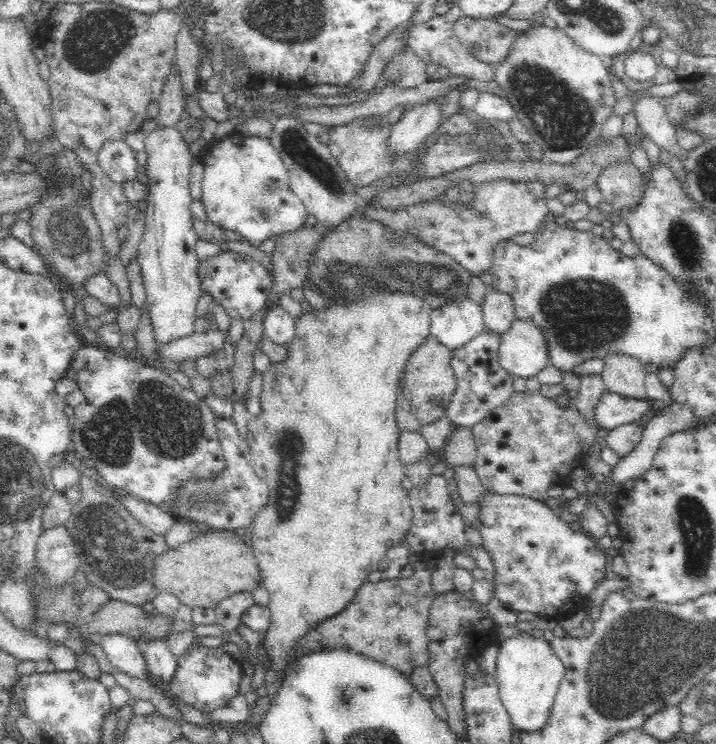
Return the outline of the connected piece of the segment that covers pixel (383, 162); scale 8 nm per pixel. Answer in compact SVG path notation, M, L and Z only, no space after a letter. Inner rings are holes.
M350 122L341 125L334 125L329 130L329 149L336 155L340 161L342 169L348 175L350 181L356 183L356 186L370 185L376 178L380 178L390 172L392 162L385 157L384 137L389 128L380 128L380 130L364 130L359 124Z

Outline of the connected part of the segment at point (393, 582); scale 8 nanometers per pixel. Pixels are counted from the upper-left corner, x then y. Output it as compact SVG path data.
M409 558L414 574L408 578L380 579L376 583L366 581L356 593L346 610L332 620L326 620L316 628L304 643L312 652L346 650L360 654L368 660L384 666L391 666L411 680L416 668L428 669L430 660L430 637L428 620L432 602L437 593L434 590L431 573L419 558Z

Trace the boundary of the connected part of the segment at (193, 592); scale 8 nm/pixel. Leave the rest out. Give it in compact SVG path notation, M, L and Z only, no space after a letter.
M208 528L202 535L165 553L157 561L156 585L180 597L182 604L213 608L225 598L248 592L253 594L262 586L262 571L259 568L253 547L234 529Z

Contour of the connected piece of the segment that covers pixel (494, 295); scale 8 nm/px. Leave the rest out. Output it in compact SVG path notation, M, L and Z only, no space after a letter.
M487 288L481 306L485 326L506 332L516 320L514 295L502 289Z

